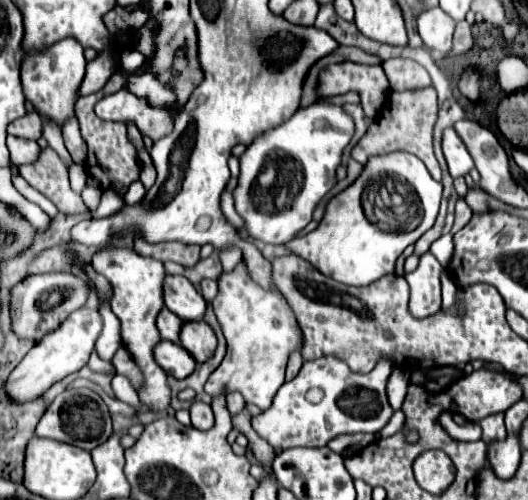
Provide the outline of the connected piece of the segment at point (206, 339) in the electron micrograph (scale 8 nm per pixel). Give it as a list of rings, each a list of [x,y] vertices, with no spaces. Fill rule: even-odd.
[[[203,319],[183,321],[179,331],[179,345],[185,347],[197,363],[203,363],[215,353],[217,337]]]

